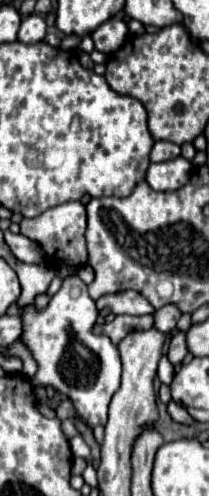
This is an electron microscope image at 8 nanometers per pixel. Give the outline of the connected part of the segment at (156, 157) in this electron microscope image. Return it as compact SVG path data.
M155 142L151 150L151 162L165 162L169 158L177 158L181 154L181 148L173 142Z

